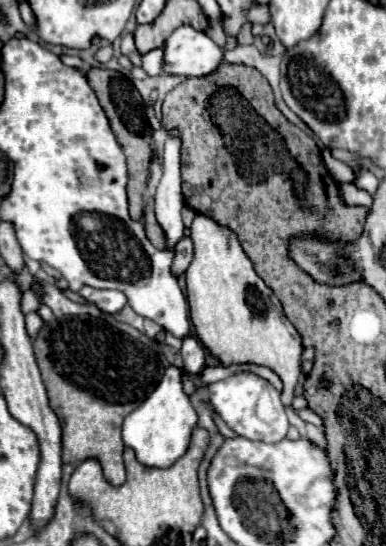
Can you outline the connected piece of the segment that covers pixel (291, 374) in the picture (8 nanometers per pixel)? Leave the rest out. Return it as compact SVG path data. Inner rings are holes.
M197 214L191 226L195 256L187 268L187 300L191 320L201 344L215 356L221 366L259 364L271 368L283 382L281 402L291 406L295 386L301 378L303 342L295 326L283 314L281 302L255 274L251 260L245 256L237 236Z

